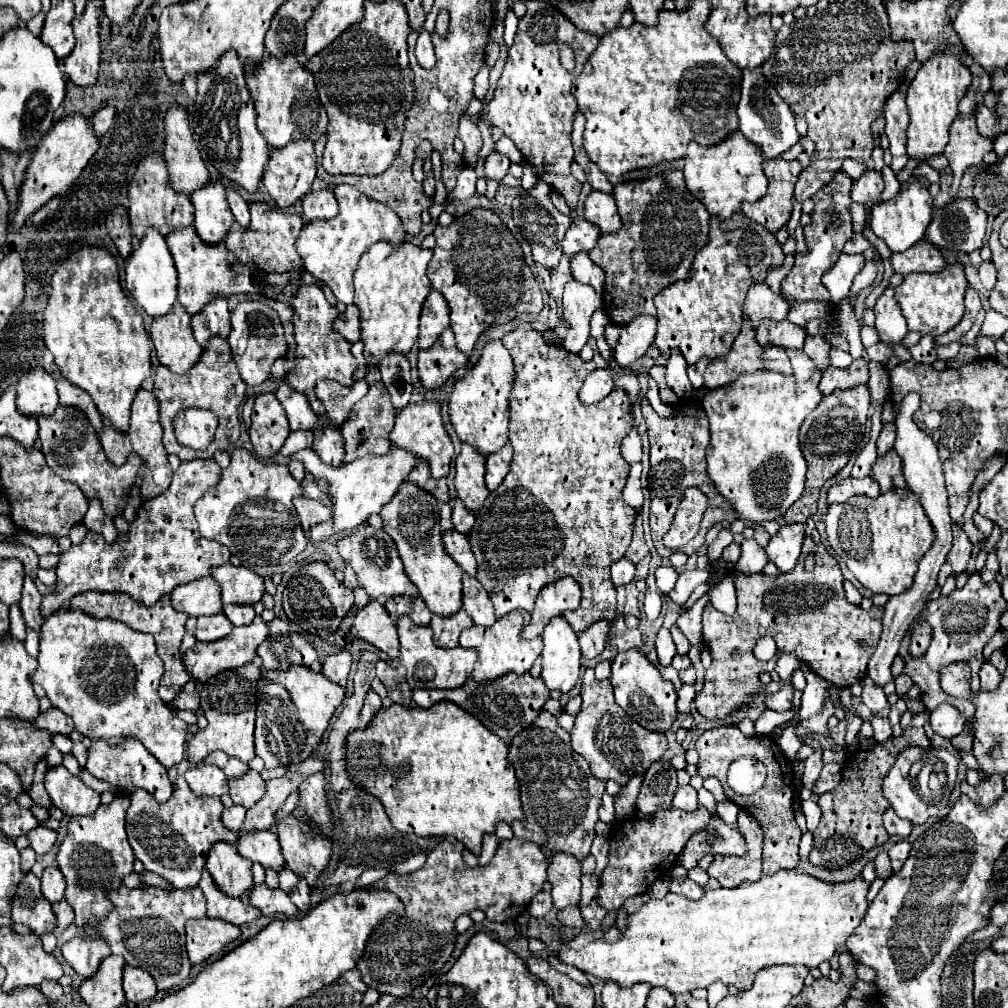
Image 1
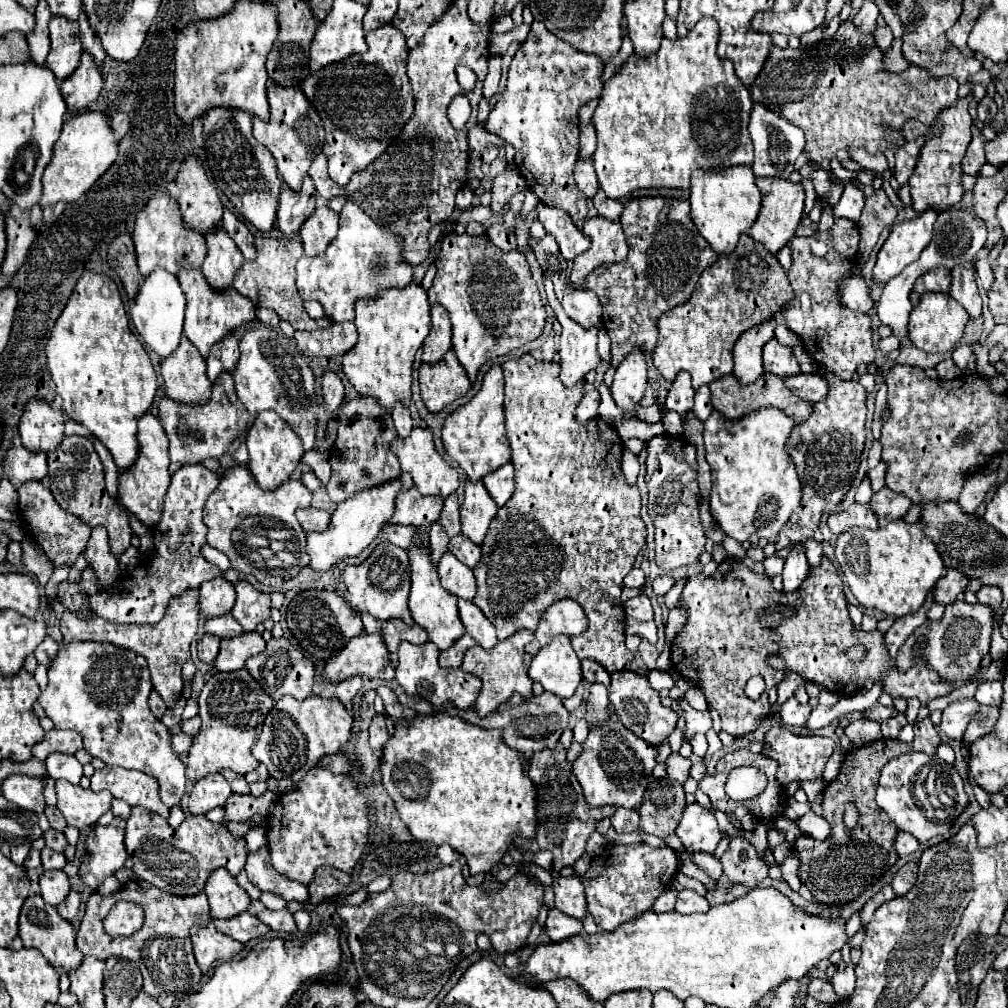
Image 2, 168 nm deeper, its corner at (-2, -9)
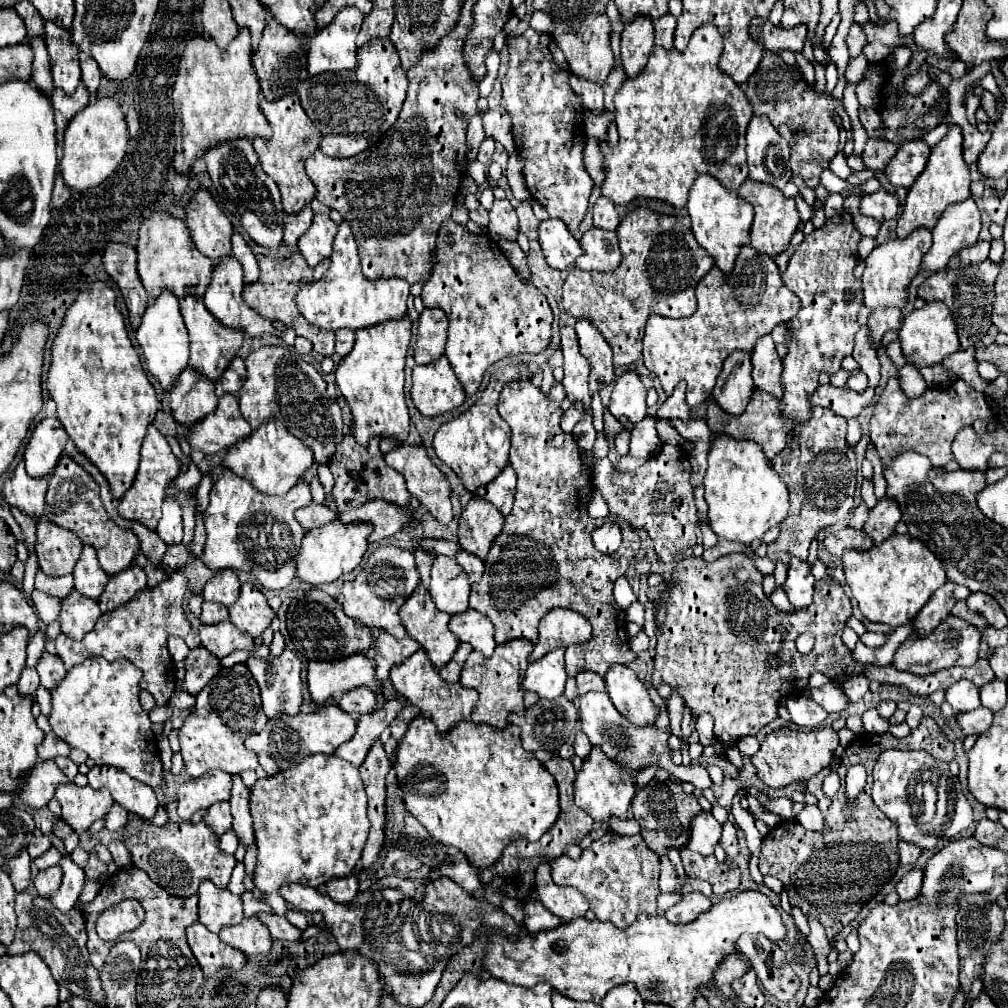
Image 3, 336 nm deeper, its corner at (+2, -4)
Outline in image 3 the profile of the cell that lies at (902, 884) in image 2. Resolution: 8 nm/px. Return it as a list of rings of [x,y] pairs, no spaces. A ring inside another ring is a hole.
[[[911,869],[909,873],[905,873],[901,877],[901,881],[897,883],[899,897],[901,899],[915,899],[919,895],[919,889],[921,889],[921,879],[923,879],[921,869]]]

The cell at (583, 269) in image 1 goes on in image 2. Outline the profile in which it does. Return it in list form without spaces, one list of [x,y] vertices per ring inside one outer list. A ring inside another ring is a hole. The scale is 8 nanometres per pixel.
[[[595,216],[585,220],[583,234],[589,236],[591,246],[579,258],[573,260],[571,282],[575,288],[581,286],[585,276],[601,264],[615,264],[627,258],[627,240],[619,222]]]

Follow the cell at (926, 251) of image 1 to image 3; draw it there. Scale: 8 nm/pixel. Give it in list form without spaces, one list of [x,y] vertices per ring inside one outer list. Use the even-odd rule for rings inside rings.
[[[989,259],[979,265],[969,265],[963,269],[941,269],[933,273],[929,279],[921,283],[917,289],[917,295],[925,301],[939,299],[949,305],[949,311],[953,313],[955,325],[957,325],[957,335],[961,341],[961,347],[975,347],[977,343],[983,341],[983,337],[991,329],[991,309],[993,309],[993,279],[999,273],[999,265],[991,263]]]

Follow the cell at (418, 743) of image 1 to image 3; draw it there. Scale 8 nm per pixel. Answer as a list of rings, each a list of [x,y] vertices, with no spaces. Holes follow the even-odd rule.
[[[419,715],[409,723],[409,729],[405,733],[405,737],[399,741],[397,749],[395,749],[395,771],[399,781],[399,789],[403,791],[403,805],[405,809],[429,831],[429,835],[433,839],[437,839],[439,843],[447,845],[447,847],[457,847],[461,853],[467,855],[467,861],[475,867],[475,869],[487,869],[493,863],[497,863],[497,859],[501,857],[505,845],[513,839],[527,839],[527,841],[537,841],[537,837],[541,837],[557,819],[559,809],[557,809],[557,785],[555,779],[545,771],[543,763],[535,759],[533,753],[527,753],[521,747],[521,737],[519,737],[519,727],[515,725],[507,725],[505,729],[493,729],[491,725],[473,725],[471,721],[463,721],[461,725],[457,725],[457,729],[449,729],[449,733],[445,733],[447,737],[441,737],[437,733],[437,727],[433,725],[431,717]]]

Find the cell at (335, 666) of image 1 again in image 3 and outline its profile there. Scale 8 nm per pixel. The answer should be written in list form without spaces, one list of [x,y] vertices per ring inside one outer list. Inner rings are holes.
[[[363,685],[361,689],[351,689],[349,693],[345,693],[339,699],[339,707],[351,715],[363,715],[375,709],[375,701],[375,693]]]

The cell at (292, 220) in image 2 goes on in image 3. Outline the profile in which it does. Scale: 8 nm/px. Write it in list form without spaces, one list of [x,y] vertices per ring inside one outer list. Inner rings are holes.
[[[307,205],[305,209],[301,209],[301,213],[287,215],[287,221],[285,221],[285,227],[283,227],[283,239],[285,239],[285,243],[295,245],[297,239],[305,233],[305,229],[309,229],[311,217],[313,217],[311,205]]]

